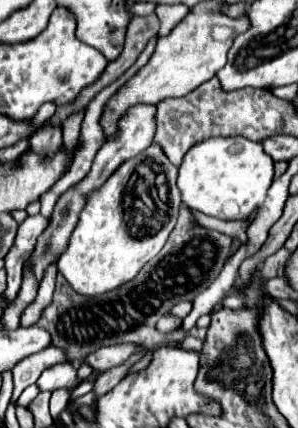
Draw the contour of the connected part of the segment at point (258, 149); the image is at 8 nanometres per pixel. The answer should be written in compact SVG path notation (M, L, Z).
M219 136L193 144L187 150L179 166L177 186L181 190L183 204L187 204L191 210L199 210L219 220L245 220L263 202L271 180L273 160L265 154L259 142L243 136Z

